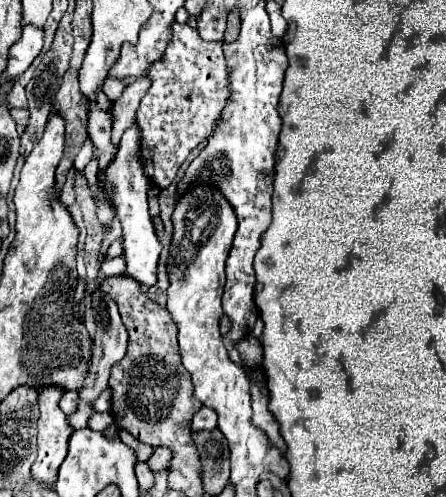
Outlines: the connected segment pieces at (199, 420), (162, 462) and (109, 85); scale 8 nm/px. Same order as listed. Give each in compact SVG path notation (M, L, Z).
M203 406L191 420L191 430L193 432L197 432L197 430L213 430L215 426L217 426L217 414L207 406Z
M157 447L154 449L154 453L148 460L148 467L149 469L154 473L155 472L167 472L168 476L168 468L169 468L169 462L172 458L172 452L169 448L165 447Z
M107 78L107 80L103 82L103 92L107 94L107 98L109 98L111 102L115 102L115 100L121 96L123 88L125 88L125 84L123 84L121 80L115 80L115 78Z

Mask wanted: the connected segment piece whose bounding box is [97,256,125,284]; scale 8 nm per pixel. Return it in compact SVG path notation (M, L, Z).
M117 256L113 260L103 260L99 276L97 276L97 284L101 284L109 276L119 276L119 274L125 274L125 260L123 260L123 256Z

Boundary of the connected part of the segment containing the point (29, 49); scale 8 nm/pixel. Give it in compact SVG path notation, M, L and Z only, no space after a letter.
M23 26L23 36L17 44L9 50L9 60L5 68L5 78L15 82L33 62L33 58L39 56L43 48L43 30L35 26Z

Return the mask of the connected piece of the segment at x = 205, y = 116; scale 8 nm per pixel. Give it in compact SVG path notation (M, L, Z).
M173 22L171 26L171 42L165 50L165 54L153 62L145 74L149 78L151 86L147 94L143 96L139 110L137 110L137 126L141 130L141 148L139 148L139 160L143 164L143 170L153 186L167 188L187 154L203 140L207 140L213 132L215 120L219 118L225 100L229 98L229 82L227 82L227 64L223 58L223 50L219 42L205 42L197 34L197 28L191 28L189 24Z

